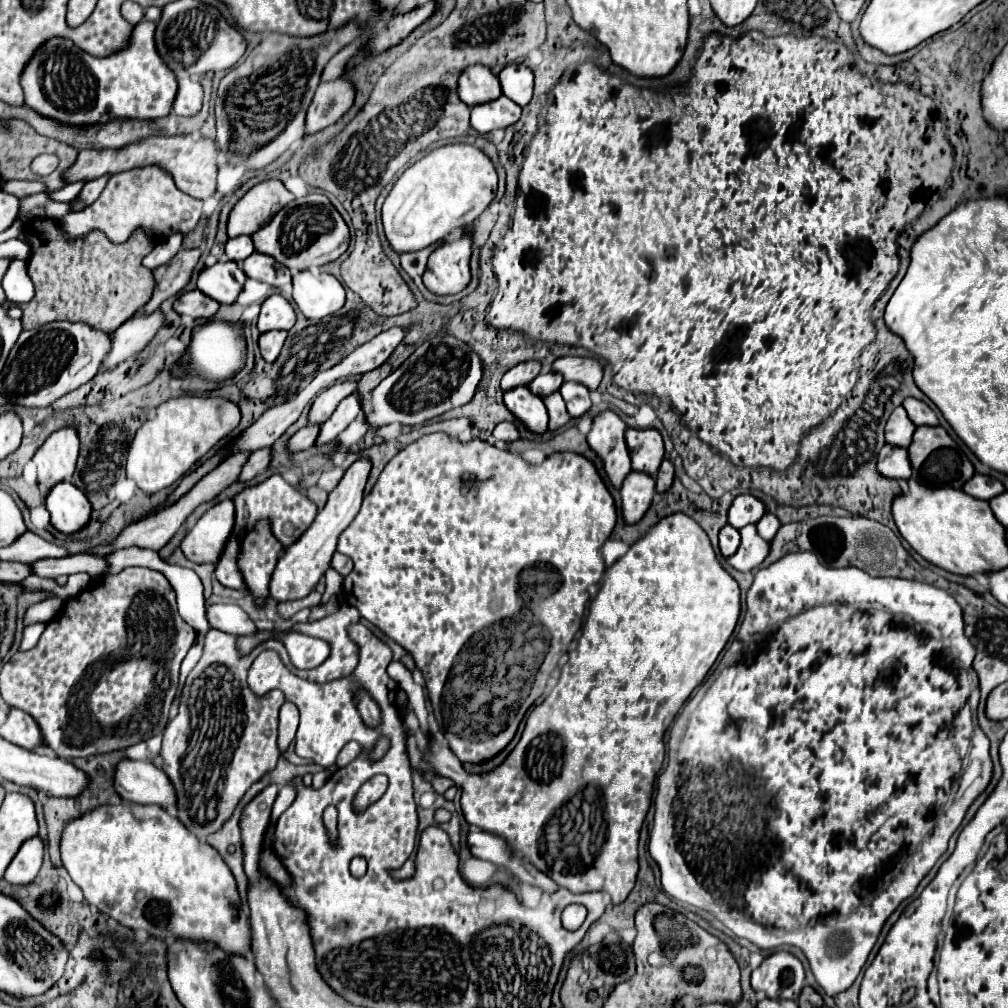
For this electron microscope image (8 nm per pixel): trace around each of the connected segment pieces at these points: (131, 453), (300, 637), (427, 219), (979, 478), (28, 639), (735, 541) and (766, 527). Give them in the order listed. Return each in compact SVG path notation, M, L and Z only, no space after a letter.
M180 396L158 406L154 420L146 420L128 450L126 476L146 494L156 494L172 486L190 468L202 460L216 444L220 444L240 422L236 404L224 398Z
M292 632L292 634L280 636L280 640L284 642L292 664L302 670L322 664L330 654L330 646L320 638L310 638L310 636Z
M448 144L432 150L406 168L382 204L382 226L398 254L418 252L470 226L496 194L498 176L490 158L470 144Z
M974 474L964 484L964 492L970 494L970 496L974 496L974 498L980 498L980 500L990 500L990 498L1002 494L1004 486L996 478L990 478L990 476L984 476L984 474Z
M36 622L36 624L30 624L26 630L24 630L24 638L22 638L22 646L20 646L20 650L30 650L36 642L38 642L38 638L40 638L40 634L44 632L44 622Z
M724 526L720 530L720 552L724 558L732 556L736 550L738 550L738 544L740 544L740 534L736 528L732 526Z
M764 514L760 518L760 522L756 524L758 536L764 536L764 540L768 540L768 542L774 538L774 534L776 534L778 528L780 528L780 522L778 522L778 518L774 514Z

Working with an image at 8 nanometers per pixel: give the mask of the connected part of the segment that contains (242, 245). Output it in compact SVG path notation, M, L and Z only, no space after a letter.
M238 236L226 242L226 258L232 262L242 262L252 252L254 252L254 246L252 246L250 236Z

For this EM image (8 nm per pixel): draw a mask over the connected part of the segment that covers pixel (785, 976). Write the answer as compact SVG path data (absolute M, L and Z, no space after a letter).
M774 952L752 972L752 988L756 992L764 992L768 998L792 998L796 1000L800 990L804 988L804 966L790 952Z

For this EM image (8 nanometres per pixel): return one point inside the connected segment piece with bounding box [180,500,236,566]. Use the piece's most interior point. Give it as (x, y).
(204, 544)

